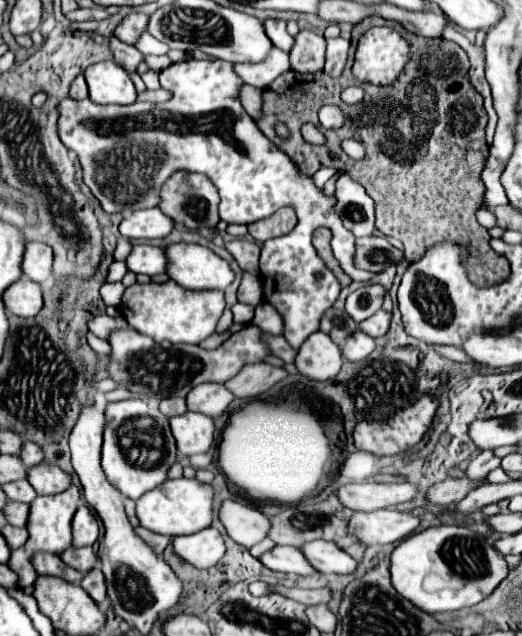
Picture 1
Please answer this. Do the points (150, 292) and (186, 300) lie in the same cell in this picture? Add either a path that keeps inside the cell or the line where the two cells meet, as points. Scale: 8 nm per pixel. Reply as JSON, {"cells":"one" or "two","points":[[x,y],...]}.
{"cells":"one","points":[[162,310]]}

